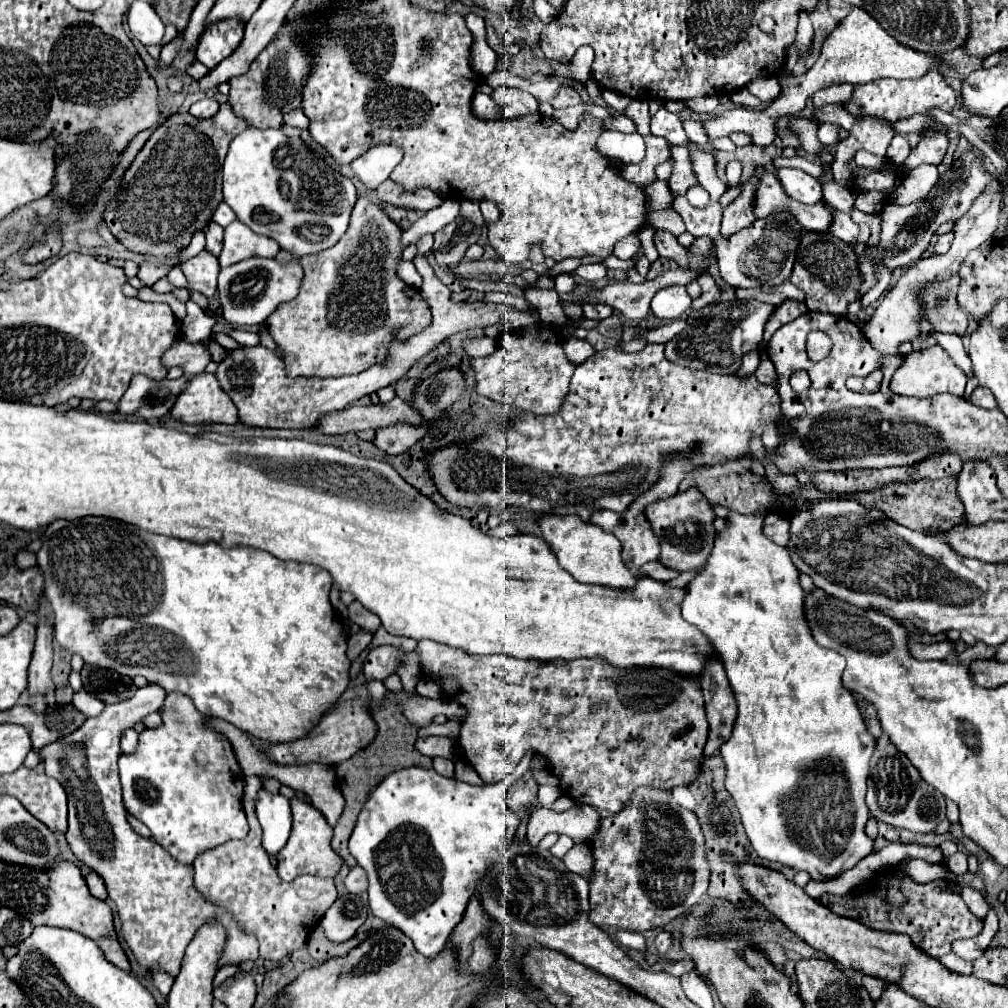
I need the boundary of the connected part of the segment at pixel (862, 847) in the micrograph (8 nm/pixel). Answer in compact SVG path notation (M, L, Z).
M730 511L728 529L718 533L718 539L714 543L710 559L706 561L706 567L694 581L688 583L690 591L688 591L686 599L682 601L682 617L688 623L696 625L710 639L710 643L714 645L714 649L718 651L718 657L722 659L722 663L726 667L728 681L730 681L736 701L738 701L738 719L734 723L732 737L720 747L720 755L726 763L726 789L732 795L736 809L740 811L742 825L746 829L746 835L748 835L752 847L756 849L756 853L762 859L782 863L786 867L792 867L794 871L806 871L814 881L830 881L830 879L840 877L844 871L852 869L860 859L864 859L866 855L870 855L874 851L874 841L864 833L864 827L870 819L870 811L864 803L864 797L866 797L866 779L870 773L868 761L872 757L876 743L870 739L870 733L866 731L866 725L858 711L856 699L850 695L850 691L846 691L842 687L842 671L846 665L844 657L836 651L820 647L814 641L814 637L808 629L806 617L804 617L804 601L802 601L804 591L798 581L798 569L794 569L794 563L784 547L776 545L774 541L770 541L762 535L762 523L764 523L762 515L750 517L750 515Z

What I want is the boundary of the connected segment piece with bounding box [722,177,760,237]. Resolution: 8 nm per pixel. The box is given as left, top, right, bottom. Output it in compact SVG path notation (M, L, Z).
M748 177L742 193L736 197L734 203L730 203L724 209L724 217L722 217L722 235L724 237L730 237L732 233L736 233L744 227L750 227L750 223L756 221L752 203L754 203L758 183L760 183L760 177Z

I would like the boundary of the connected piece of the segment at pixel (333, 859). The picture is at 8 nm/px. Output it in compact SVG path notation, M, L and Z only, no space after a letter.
M290 799L292 805L292 833L288 843L284 845L284 849L278 853L278 865L276 871L284 881L292 881L298 875L316 875L316 877L336 877L340 867L344 865L344 861L340 859L340 855L330 847L332 841L332 827L328 825L328 821L324 819L324 815L310 805L308 801L302 799Z

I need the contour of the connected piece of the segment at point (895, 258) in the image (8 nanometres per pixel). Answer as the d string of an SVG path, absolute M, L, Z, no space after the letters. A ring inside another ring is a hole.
M974 151L964 153L952 167L950 171L940 179L940 183L930 191L930 197L906 207L900 205L886 205L882 211L882 235L880 235L880 245L874 249L860 249L860 261L864 261L864 285L862 291L866 293L874 285L874 273L872 273L872 261L878 259L878 263L888 265L890 269L896 267L906 267L908 263L914 263L920 259L920 255L928 249L932 235L936 229L946 223L946 221L958 221L974 203L974 199L984 191L984 187L990 181L990 173L982 165L982 157Z

